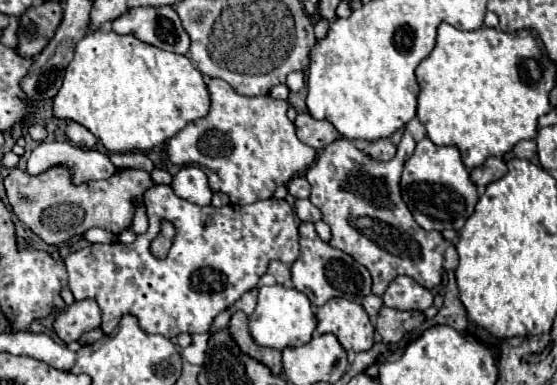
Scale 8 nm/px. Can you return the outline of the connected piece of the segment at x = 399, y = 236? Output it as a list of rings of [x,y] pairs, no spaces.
[[[405,131],[397,145],[397,155],[387,163],[379,163],[347,139],[337,139],[317,155],[305,175],[311,185],[309,201],[321,209],[323,221],[331,227],[331,247],[345,251],[369,269],[373,293],[379,297],[399,275],[407,275],[427,289],[437,287],[443,275],[443,251],[449,243],[439,231],[421,229],[419,233],[419,225],[403,203],[399,191],[399,175],[413,149],[415,139]]]

